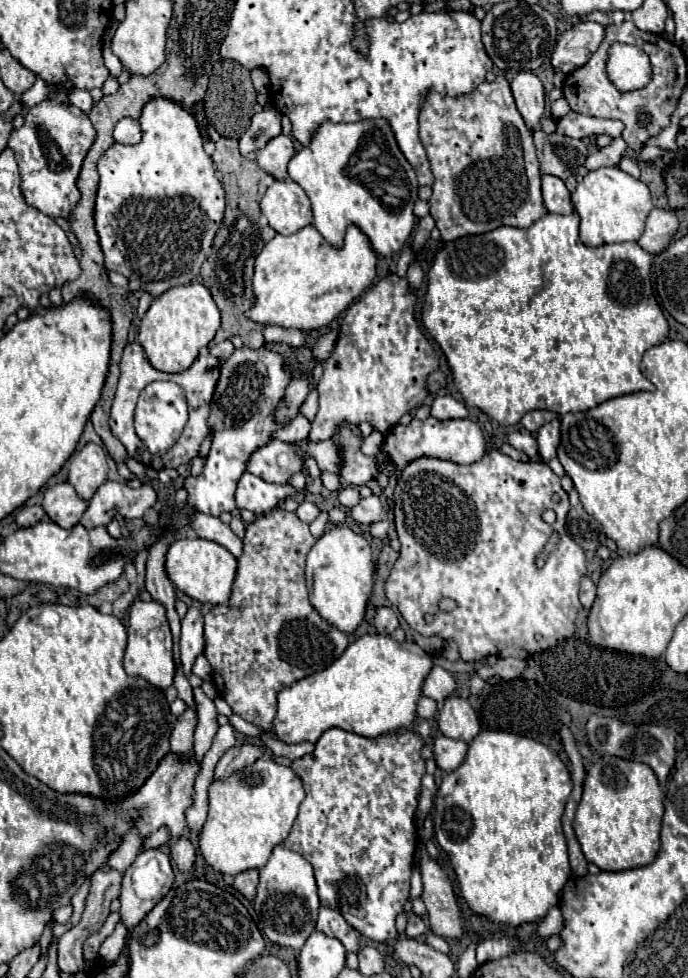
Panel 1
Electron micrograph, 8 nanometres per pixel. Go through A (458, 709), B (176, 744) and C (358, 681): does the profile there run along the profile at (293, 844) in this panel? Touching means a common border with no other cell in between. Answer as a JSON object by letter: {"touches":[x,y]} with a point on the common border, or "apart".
{"A":"apart","B":"apart","C":{"touches":[357,733]}}

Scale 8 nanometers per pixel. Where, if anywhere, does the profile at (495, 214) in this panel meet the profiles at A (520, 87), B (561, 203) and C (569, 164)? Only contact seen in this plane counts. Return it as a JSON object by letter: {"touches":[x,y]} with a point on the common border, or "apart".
{"A":{"touches":[517,108]},"B":{"touches":[541,194]},"C":{"touches":[535,152]}}

